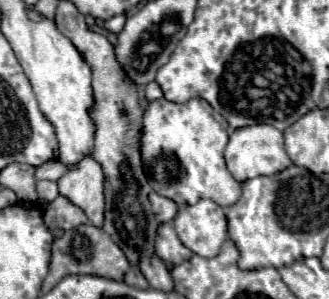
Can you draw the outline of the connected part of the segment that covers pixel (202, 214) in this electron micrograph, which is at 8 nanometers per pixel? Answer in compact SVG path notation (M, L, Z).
M212 200L182 206L174 218L174 228L182 244L204 258L216 256L228 236L224 210Z

